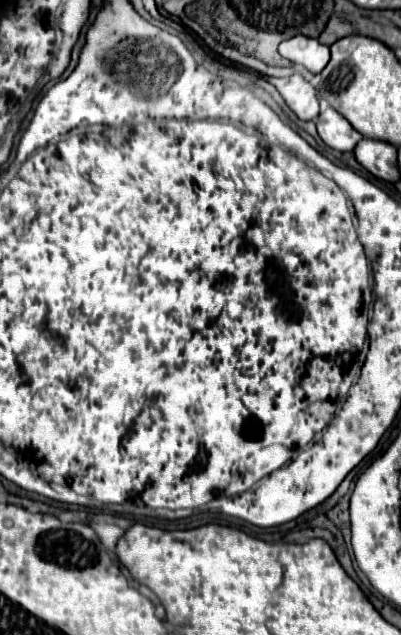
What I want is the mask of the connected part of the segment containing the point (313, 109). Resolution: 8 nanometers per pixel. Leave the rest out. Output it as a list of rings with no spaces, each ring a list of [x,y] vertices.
[[[292,74],[286,78],[268,78],[268,82],[276,86],[288,108],[300,120],[312,120],[318,116],[316,88],[302,74]]]

